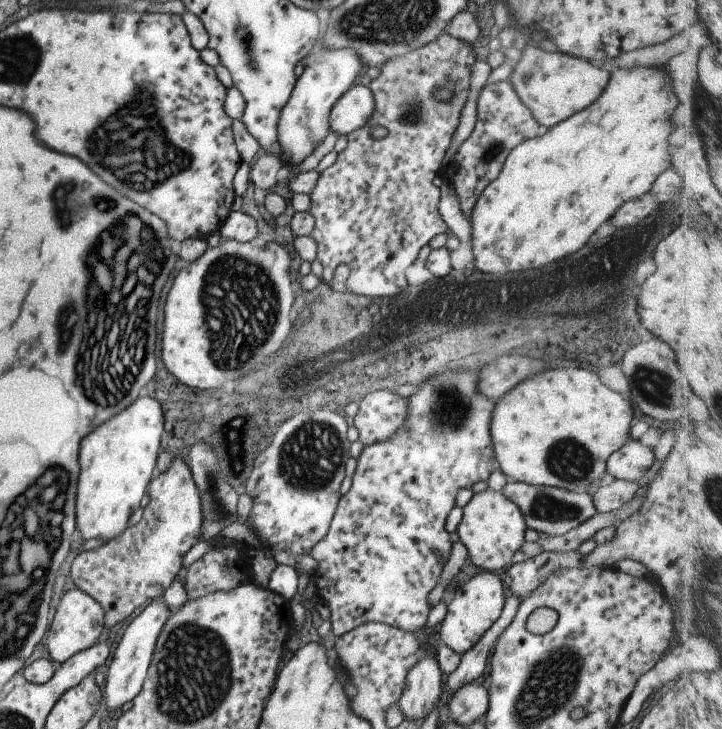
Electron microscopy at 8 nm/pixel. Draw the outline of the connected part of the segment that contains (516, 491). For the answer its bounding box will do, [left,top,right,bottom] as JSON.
[501,479,597,536]

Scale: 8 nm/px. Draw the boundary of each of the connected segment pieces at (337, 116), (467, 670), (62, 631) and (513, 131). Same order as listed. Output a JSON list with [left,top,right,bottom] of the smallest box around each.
[[330,82,376,136],[445,594,521,693],[45,585,105,665],[441,80,546,224]]

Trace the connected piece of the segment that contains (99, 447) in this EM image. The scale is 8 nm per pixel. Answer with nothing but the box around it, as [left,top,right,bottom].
[76,396,165,542]

